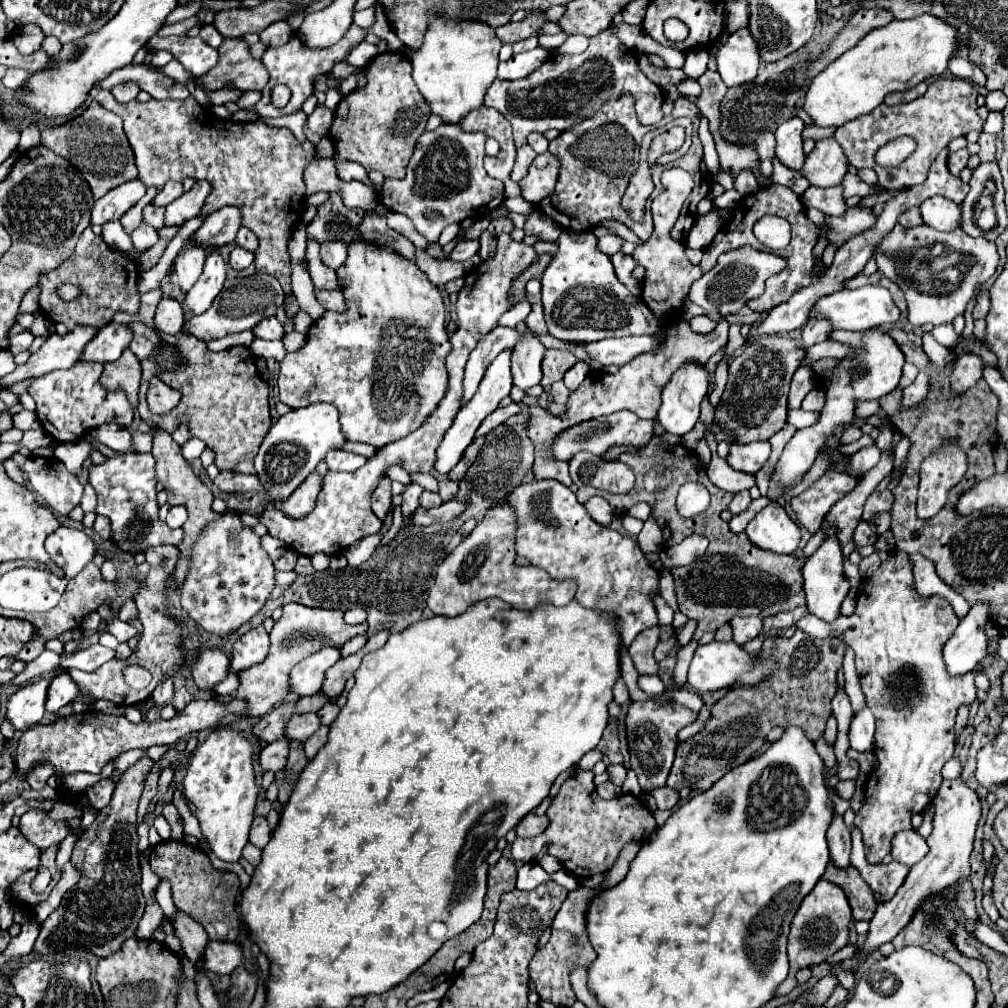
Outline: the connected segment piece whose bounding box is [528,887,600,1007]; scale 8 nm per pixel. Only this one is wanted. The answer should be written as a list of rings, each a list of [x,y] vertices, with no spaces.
[[[580,887],[578,891],[572,891],[568,893],[566,901],[562,903],[560,911],[556,913],[554,917],[554,923],[552,923],[552,937],[550,941],[540,947],[534,955],[534,959],[530,961],[530,979],[536,987],[536,993],[540,995],[540,999],[544,1001],[550,1001],[558,1007],[572,1007],[572,1003],[576,1001],[576,995],[570,987],[570,981],[568,981],[568,973],[574,965],[582,965],[582,967],[588,967],[594,959],[596,959],[596,953],[594,949],[588,945],[588,937],[584,933],[584,909],[588,907],[588,901],[598,893],[600,889],[586,889],[586,887]]]

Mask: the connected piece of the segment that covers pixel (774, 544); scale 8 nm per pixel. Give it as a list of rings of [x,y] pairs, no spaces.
[[[776,501],[766,505],[746,527],[750,543],[764,551],[790,555],[800,543],[800,527]]]

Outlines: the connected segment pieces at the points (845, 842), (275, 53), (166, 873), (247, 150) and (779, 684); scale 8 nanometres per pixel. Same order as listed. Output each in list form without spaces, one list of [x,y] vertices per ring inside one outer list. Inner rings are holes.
[[[834,813],[832,823],[826,831],[826,839],[828,839],[830,857],[832,857],[834,865],[840,869],[846,869],[846,865],[850,863],[850,831],[848,831],[842,815]]]
[[[374,5],[374,11],[376,11],[376,21],[372,27],[368,29],[362,29],[358,25],[352,23],[352,27],[346,31],[346,35],[332,47],[328,49],[308,49],[304,47],[304,43],[292,35],[292,39],[288,41],[288,45],[282,45],[280,49],[266,49],[264,57],[262,57],[262,63],[266,65],[266,69],[270,71],[270,81],[268,81],[268,87],[264,87],[262,91],[262,99],[254,106],[254,111],[262,118],[277,118],[282,115],[290,115],[290,113],[296,113],[302,109],[302,103],[312,95],[312,85],[314,85],[314,79],[316,75],[328,75],[332,71],[332,67],[340,61],[344,61],[348,57],[348,53],[352,51],[352,47],[356,47],[358,43],[364,41],[364,37],[372,31],[374,35],[378,35],[380,39],[388,39],[388,33],[392,33],[390,25],[388,25],[388,19],[386,19],[386,13],[384,9],[380,9],[380,5]],[[276,83],[284,83],[290,91],[292,91],[292,97],[288,101],[288,105],[284,109],[276,109],[272,105],[272,87]]]
[[[162,841],[154,845],[150,853],[150,865],[158,877],[172,883],[174,905],[198,921],[210,939],[214,941],[236,941],[240,921],[236,913],[236,893],[240,891],[240,879],[236,873],[218,871],[212,867],[210,859],[198,847],[182,841]]]
[[[92,89],[92,99],[98,101],[104,109],[120,115],[124,119],[124,133],[132,145],[132,151],[136,155],[136,167],[140,171],[140,181],[146,187],[161,189],[169,180],[183,182],[186,178],[204,180],[210,183],[212,191],[206,197],[206,203],[200,211],[202,217],[208,217],[210,213],[234,205],[242,211],[242,225],[256,233],[260,247],[256,251],[254,267],[256,273],[268,273],[276,277],[284,289],[286,301],[292,295],[290,287],[290,253],[288,253],[288,241],[292,239],[294,227],[302,221],[302,213],[306,209],[306,187],[304,187],[304,167],[314,157],[314,145],[306,141],[300,145],[296,137],[292,137],[292,131],[286,127],[270,127],[262,119],[254,123],[236,123],[236,121],[224,121],[218,119],[208,107],[202,107],[194,97],[188,97],[184,101],[130,101],[126,105],[118,103],[110,91]]]
[[[796,629],[790,639],[780,635],[768,637],[762,653],[776,653],[776,657],[780,657],[780,669],[776,669],[760,689],[730,689],[714,705],[706,729],[678,745],[674,765],[666,781],[668,787],[710,789],[730,769],[746,763],[766,743],[766,735],[772,727],[802,727],[812,741],[824,733],[826,719],[832,715],[830,701],[838,691],[836,673],[842,667],[846,653],[844,641],[814,639],[802,629]],[[694,747],[698,747],[698,755],[694,753]]]

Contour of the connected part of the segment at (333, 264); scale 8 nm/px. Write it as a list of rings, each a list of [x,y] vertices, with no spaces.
[[[324,241],[320,245],[320,257],[330,269],[338,269],[346,261],[346,245],[342,241]]]

